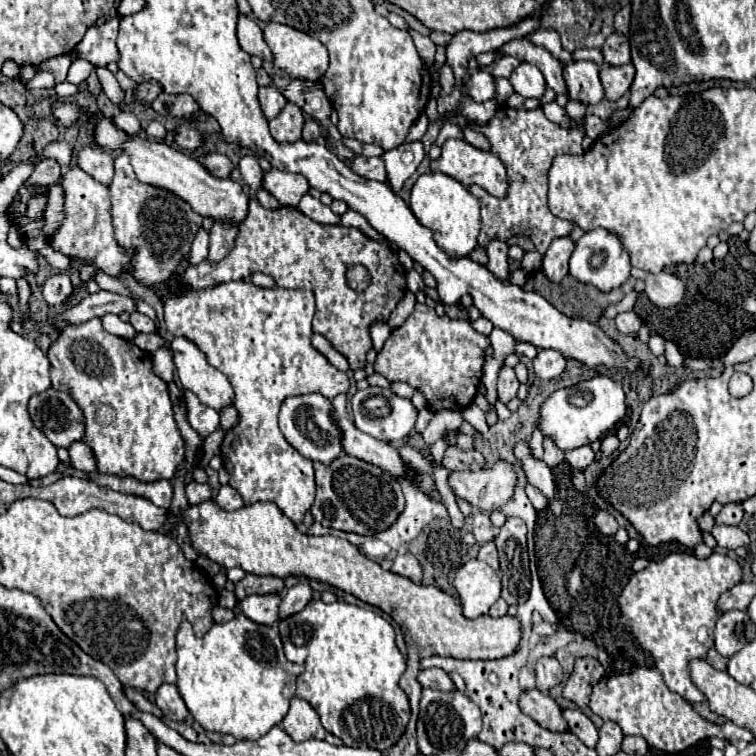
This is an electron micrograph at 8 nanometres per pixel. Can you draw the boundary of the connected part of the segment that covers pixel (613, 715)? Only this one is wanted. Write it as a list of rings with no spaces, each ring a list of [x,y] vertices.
[[[637,667],[629,675],[603,677],[593,687],[589,709],[597,713],[603,721],[607,719],[615,721],[623,729],[625,735],[643,735],[649,747],[665,751],[665,753],[679,753],[695,745],[699,739],[707,739],[713,735],[727,739],[731,743],[737,743],[741,739],[755,741],[751,731],[737,727],[735,723],[727,721],[725,725],[713,725],[705,721],[703,717],[699,717],[683,697],[669,691],[661,673],[649,667]]]

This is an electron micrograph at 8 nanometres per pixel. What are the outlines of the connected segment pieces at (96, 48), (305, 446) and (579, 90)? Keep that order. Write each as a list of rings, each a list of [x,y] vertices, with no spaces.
[[[107,19],[103,25],[93,25],[87,29],[83,43],[79,43],[77,53],[81,59],[87,59],[93,65],[107,65],[119,59],[119,51],[115,47],[119,29],[119,19]]]
[[[321,393],[287,397],[281,405],[279,429],[283,437],[289,441],[289,445],[297,449],[305,459],[331,465],[337,457],[343,455],[343,431],[339,429],[337,419],[333,417],[331,399],[327,399]]]
[[[571,61],[563,69],[563,77],[565,77],[565,83],[569,79],[567,83],[569,99],[581,101],[585,105],[595,105],[605,97],[605,91],[599,79],[599,65],[593,61]]]

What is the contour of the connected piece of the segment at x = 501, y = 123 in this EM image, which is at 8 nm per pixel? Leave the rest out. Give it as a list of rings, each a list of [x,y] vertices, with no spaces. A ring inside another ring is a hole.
[[[499,107],[495,117],[485,125],[477,125],[475,121],[467,121],[467,127],[483,133],[491,144],[491,152],[497,153],[499,159],[505,163],[507,173],[509,173],[509,191],[505,199],[491,197],[489,193],[481,189],[471,189],[471,193],[481,201],[481,233],[479,233],[479,245],[487,247],[491,239],[509,239],[513,235],[527,235],[539,253],[545,253],[551,245],[553,239],[571,235],[573,223],[565,219],[557,219],[549,207],[547,207],[547,189],[549,189],[549,179],[547,173],[553,165],[553,159],[557,155],[583,155],[581,139],[585,135],[583,129],[561,129],[559,125],[551,123],[543,109],[537,107],[533,111],[523,111],[515,107]]]

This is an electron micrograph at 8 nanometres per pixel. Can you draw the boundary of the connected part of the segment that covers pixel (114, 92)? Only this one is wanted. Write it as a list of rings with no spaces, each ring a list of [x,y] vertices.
[[[97,67],[97,77],[103,87],[103,93],[113,101],[113,103],[123,103],[123,89],[119,87],[115,75],[107,67]]]

